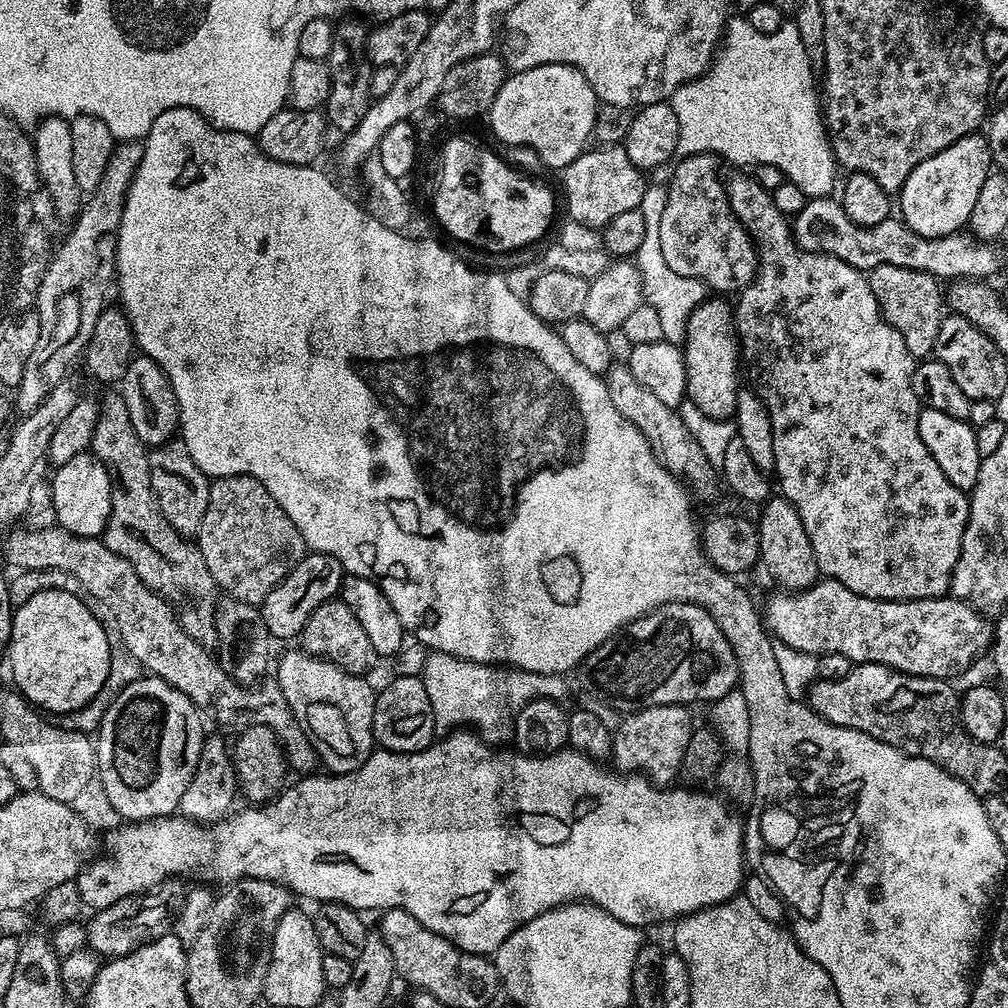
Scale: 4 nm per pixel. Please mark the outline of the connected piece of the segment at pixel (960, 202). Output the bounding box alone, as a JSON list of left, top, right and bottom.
[898,134,992,238]

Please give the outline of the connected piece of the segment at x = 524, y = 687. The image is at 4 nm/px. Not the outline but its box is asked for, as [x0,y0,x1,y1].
[422,652,544,746]

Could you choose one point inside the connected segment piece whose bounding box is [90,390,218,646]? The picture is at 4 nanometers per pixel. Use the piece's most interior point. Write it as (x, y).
(171, 565)

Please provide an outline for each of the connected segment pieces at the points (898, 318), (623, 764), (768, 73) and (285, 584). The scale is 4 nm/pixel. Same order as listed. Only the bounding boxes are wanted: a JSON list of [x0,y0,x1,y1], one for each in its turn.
[[867,266,946,358],[611,704,694,786],[670,18,838,198],[258,551,345,641]]

